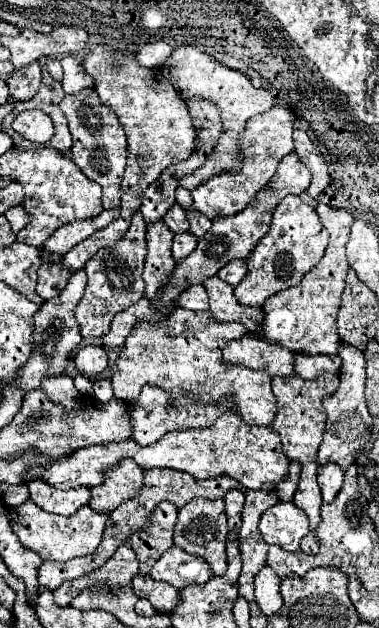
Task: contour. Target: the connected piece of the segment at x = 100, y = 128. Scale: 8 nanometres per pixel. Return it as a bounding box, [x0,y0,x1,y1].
[60,88,126,210]

